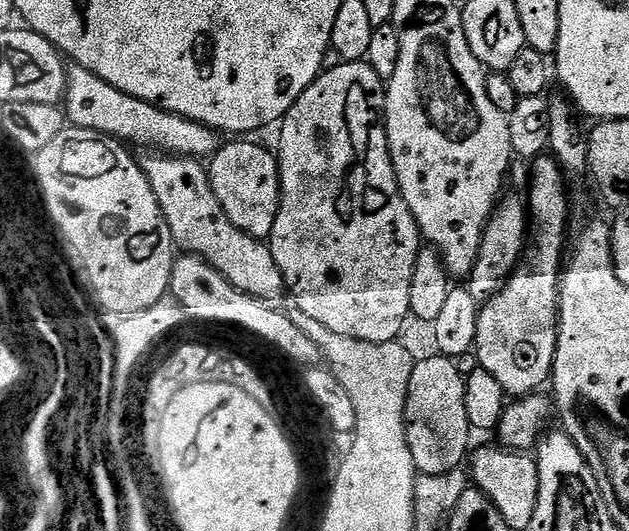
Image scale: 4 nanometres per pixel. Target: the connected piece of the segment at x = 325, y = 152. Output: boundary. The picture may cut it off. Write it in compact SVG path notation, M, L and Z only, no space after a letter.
M366 61L357 63L341 62L335 69L329 69L318 75L297 97L297 101L281 120L279 131L279 212L269 236L269 246L273 253L273 261L277 261L277 269L281 269L283 281L289 295L295 298L294 306L305 312L313 321L333 329L333 333L341 333L341 337L353 337L357 341L370 343L396 342L401 324L411 314L409 305L409 289L413 285L413 269L421 250L419 226L405 201L399 188L399 182L393 169L391 150L387 144L387 128L383 122L383 101L385 83L373 73Z

